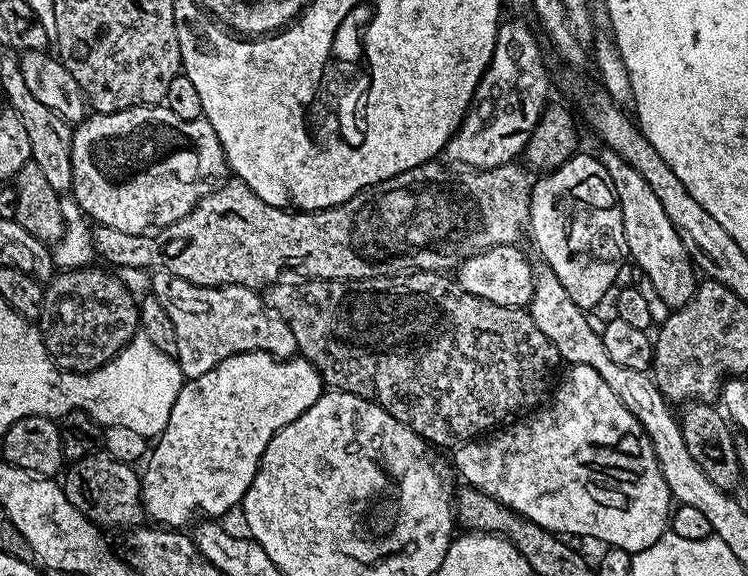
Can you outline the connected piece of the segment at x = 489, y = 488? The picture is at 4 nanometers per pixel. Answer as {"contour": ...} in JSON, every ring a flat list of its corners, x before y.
{"contour":[[572,370,569,372,572,373,565,380,563,377,559,381,551,403,541,407,535,414,509,423,503,430,481,439,479,442,459,445,454,452,454,455,456,455,456,468,460,471,461,478,465,480,463,483,467,487,476,488,482,494,502,502,510,510,514,510,519,516,524,516,547,532,563,534,568,538,573,538,572,536,589,536,592,540,601,540,601,545,609,548,621,548,633,554,642,554,650,546,654,546,654,542,658,542,660,536,665,535,670,524,670,507,668,508,668,504,673,503,672,493,668,491,666,478,662,478,662,470,658,466,658,458,654,454,654,446,648,435,645,434,644,428,638,422,638,418,634,418,634,414,630,414,630,410,626,410,626,406,622,406,618,394,614,394,614,390,610,390,610,386,606,386,606,382,598,374,587,370]]}

